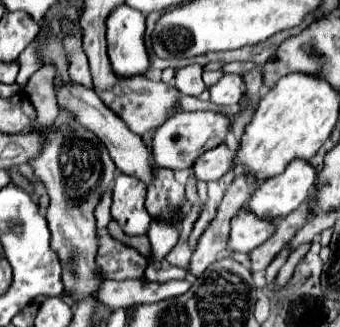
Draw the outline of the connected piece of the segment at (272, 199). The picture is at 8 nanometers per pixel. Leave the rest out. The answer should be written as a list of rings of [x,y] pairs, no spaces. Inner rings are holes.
[[[295,159],[281,175],[275,175],[251,193],[245,209],[255,211],[263,219],[279,219],[295,211],[307,197],[315,183],[315,169],[309,161]]]

